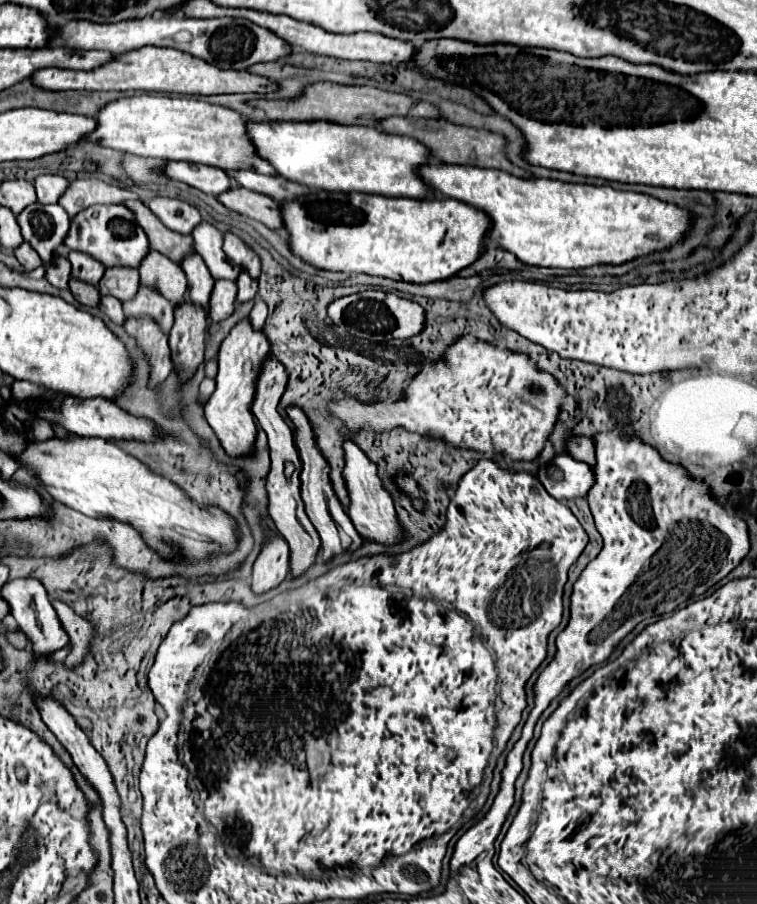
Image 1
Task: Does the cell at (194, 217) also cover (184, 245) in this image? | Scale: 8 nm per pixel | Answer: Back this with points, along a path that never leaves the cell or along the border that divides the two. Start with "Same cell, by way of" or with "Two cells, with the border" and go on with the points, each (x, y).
Two cells, with the border (146, 204), (168, 229), (182, 235), (192, 234)

